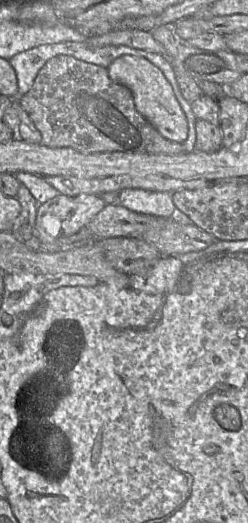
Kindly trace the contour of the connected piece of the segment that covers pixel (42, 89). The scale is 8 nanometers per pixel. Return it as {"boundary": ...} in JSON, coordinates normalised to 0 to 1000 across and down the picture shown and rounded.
{"boundary":[[[278,105],[202,111],[157,134],[129,166],[97,182],[77,184],[69,197],[161,252],[165,275],[202,283],[290,283],[339,294],[504,291],[714,296],[746,293],[730,273],[665,266],[552,212],[528,174],[448,153],[431,130]]]}

